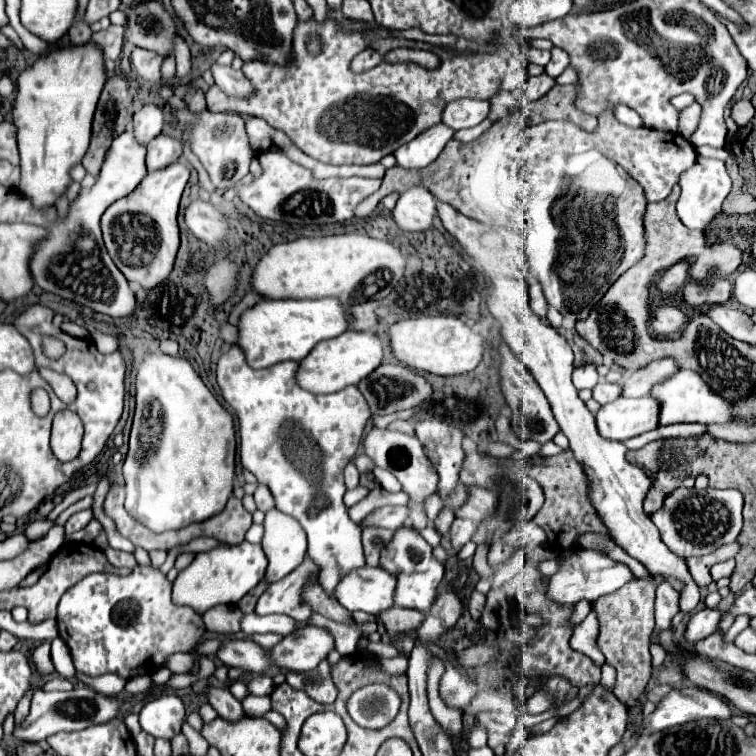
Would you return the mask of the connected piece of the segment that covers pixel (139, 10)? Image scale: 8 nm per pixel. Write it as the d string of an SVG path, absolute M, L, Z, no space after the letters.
M143 2L143 4L137 4L133 8L135 12L129 16L129 24L127 24L127 36L125 40L133 46L139 46L139 48L147 48L147 50L153 50L161 56L167 56L173 52L173 34L177 32L175 28L175 22L171 18L171 14L165 10L165 6L161 2Z

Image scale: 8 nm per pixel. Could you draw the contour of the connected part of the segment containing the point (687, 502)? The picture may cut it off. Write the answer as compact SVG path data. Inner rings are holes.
M677 488L673 494L667 496L663 508L651 516L653 524L659 528L663 544L677 556L703 556L717 550L721 544L735 542L741 530L741 510L743 510L743 496L739 490L687 490Z

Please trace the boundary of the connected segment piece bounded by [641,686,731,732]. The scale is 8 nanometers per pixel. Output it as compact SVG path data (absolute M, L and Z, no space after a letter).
M697 686L671 690L655 710L643 718L641 730L643 732L659 732L683 722L693 722L701 718L725 720L731 718L731 708L717 696Z

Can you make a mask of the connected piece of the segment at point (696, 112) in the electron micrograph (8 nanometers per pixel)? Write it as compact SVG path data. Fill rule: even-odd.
M691 104L689 108L681 110L681 118L679 118L679 134L681 134L683 138L689 138L689 136L697 130L699 118L701 118L701 106L699 106L699 104Z

